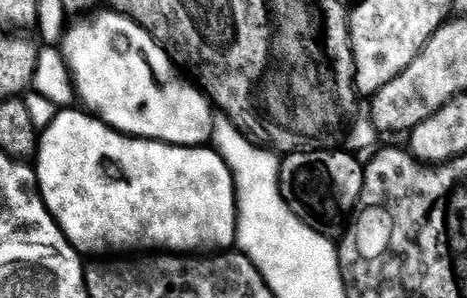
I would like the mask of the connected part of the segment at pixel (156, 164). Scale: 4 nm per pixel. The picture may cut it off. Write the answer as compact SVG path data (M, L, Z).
M59 109L46 130L41 131L37 143L36 169L38 190L46 205L46 211L58 222L66 239L83 256L110 254L113 250L138 250L134 252L226 252L235 245L238 236L238 198L234 195L234 177L217 149L206 146L173 146L167 142L155 142L152 138L136 138L112 129L85 109Z

